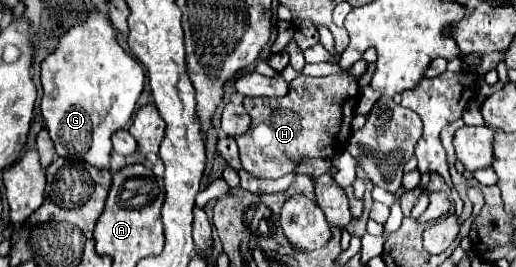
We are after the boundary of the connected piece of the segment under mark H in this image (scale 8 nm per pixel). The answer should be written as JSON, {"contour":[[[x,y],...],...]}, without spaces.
{"contour":[[[343,73],[323,77],[300,75],[291,81],[285,97],[245,97],[243,107],[251,115],[251,129],[237,137],[243,167],[255,177],[279,179],[291,173],[305,157],[333,159],[347,145],[357,99],[357,79]]]}

